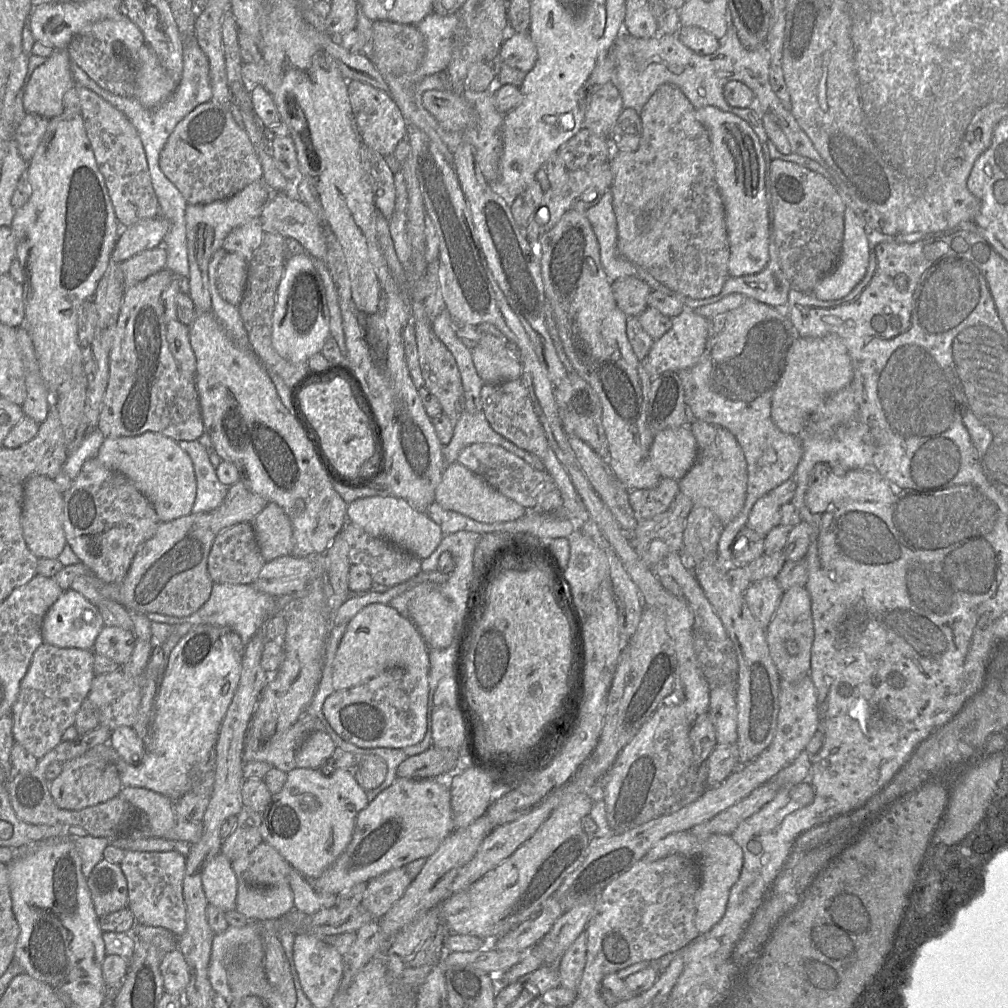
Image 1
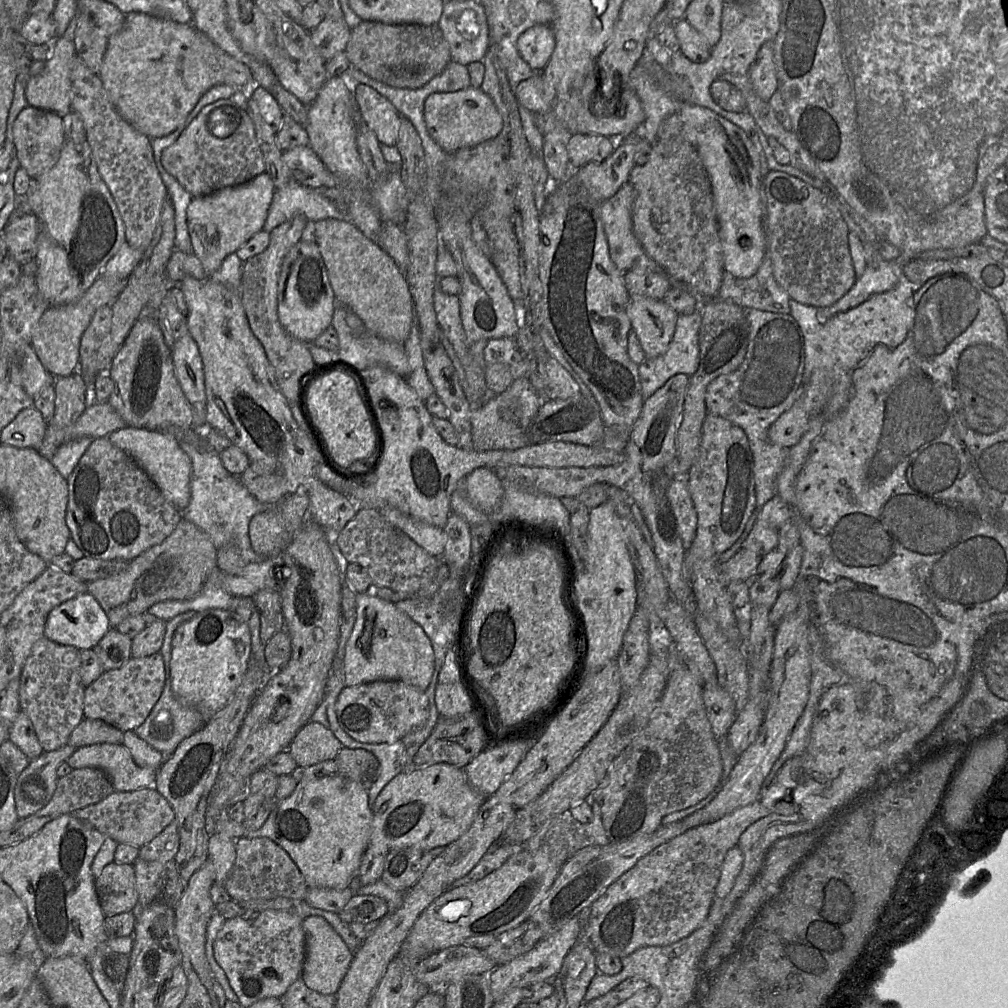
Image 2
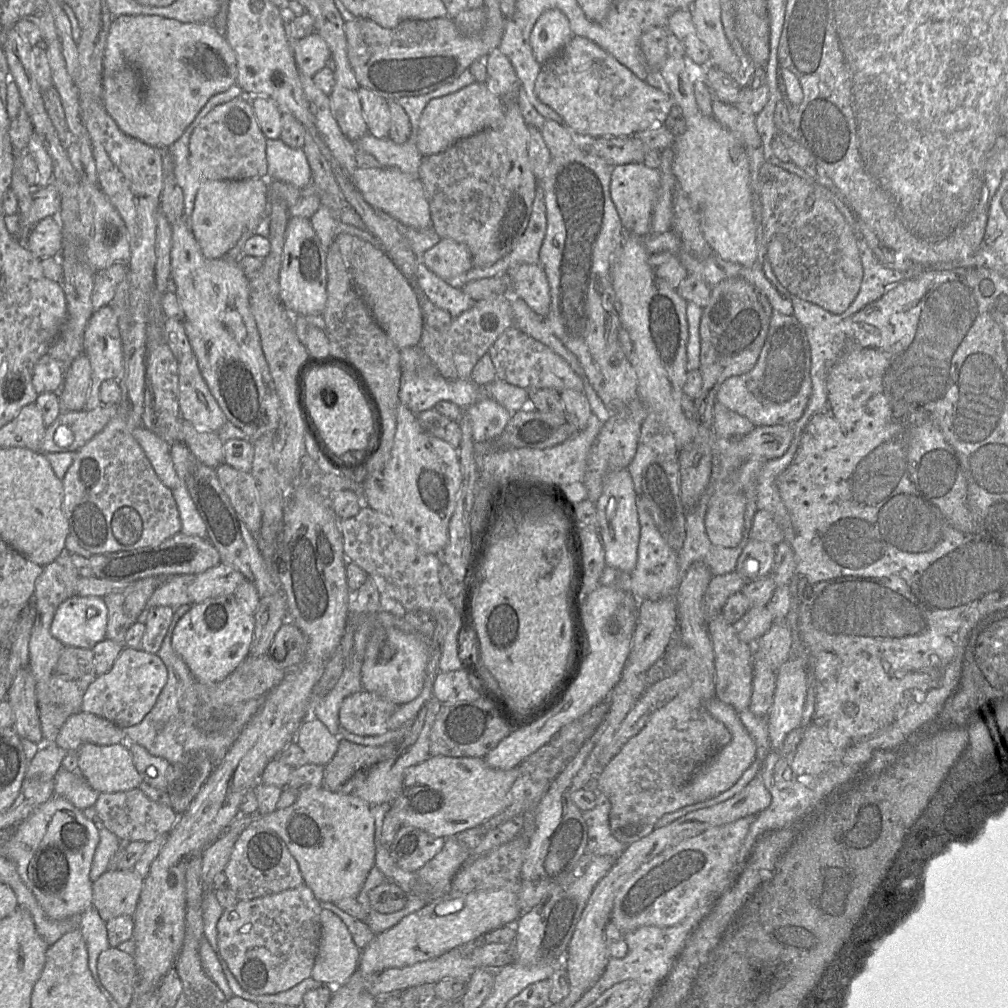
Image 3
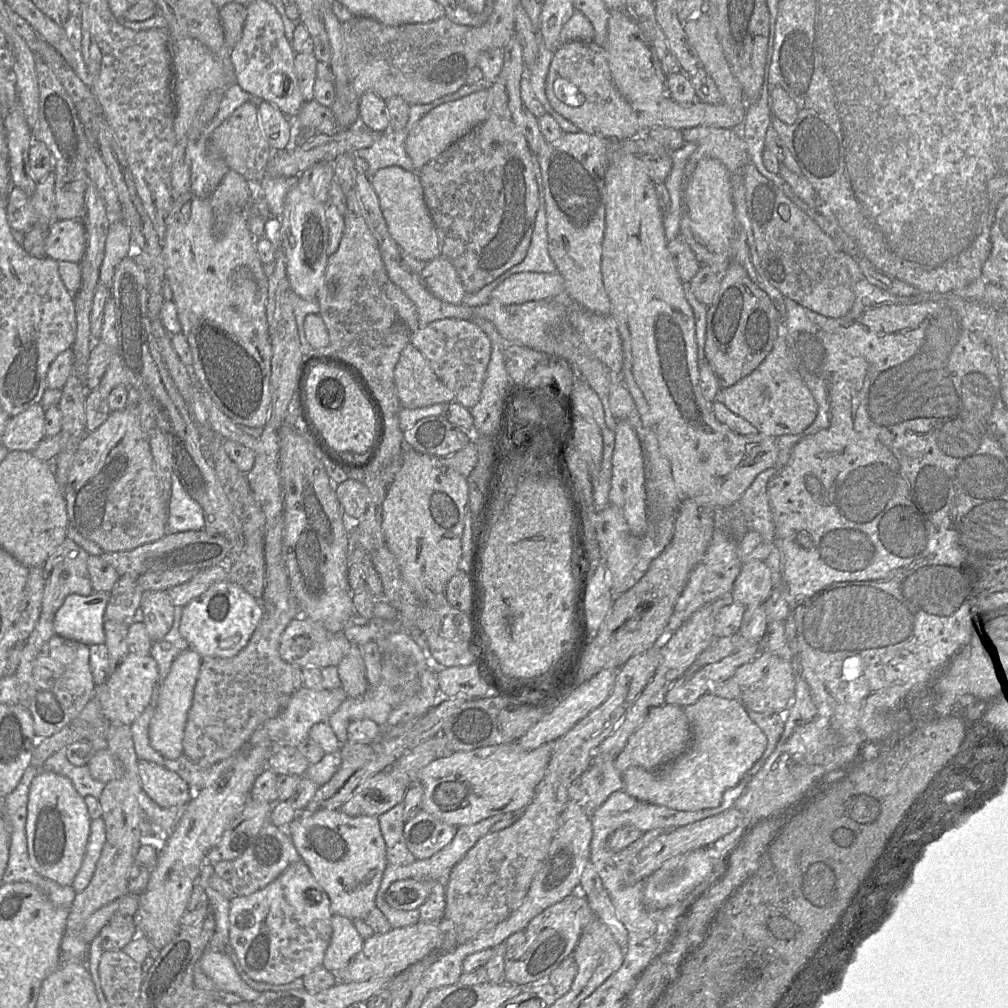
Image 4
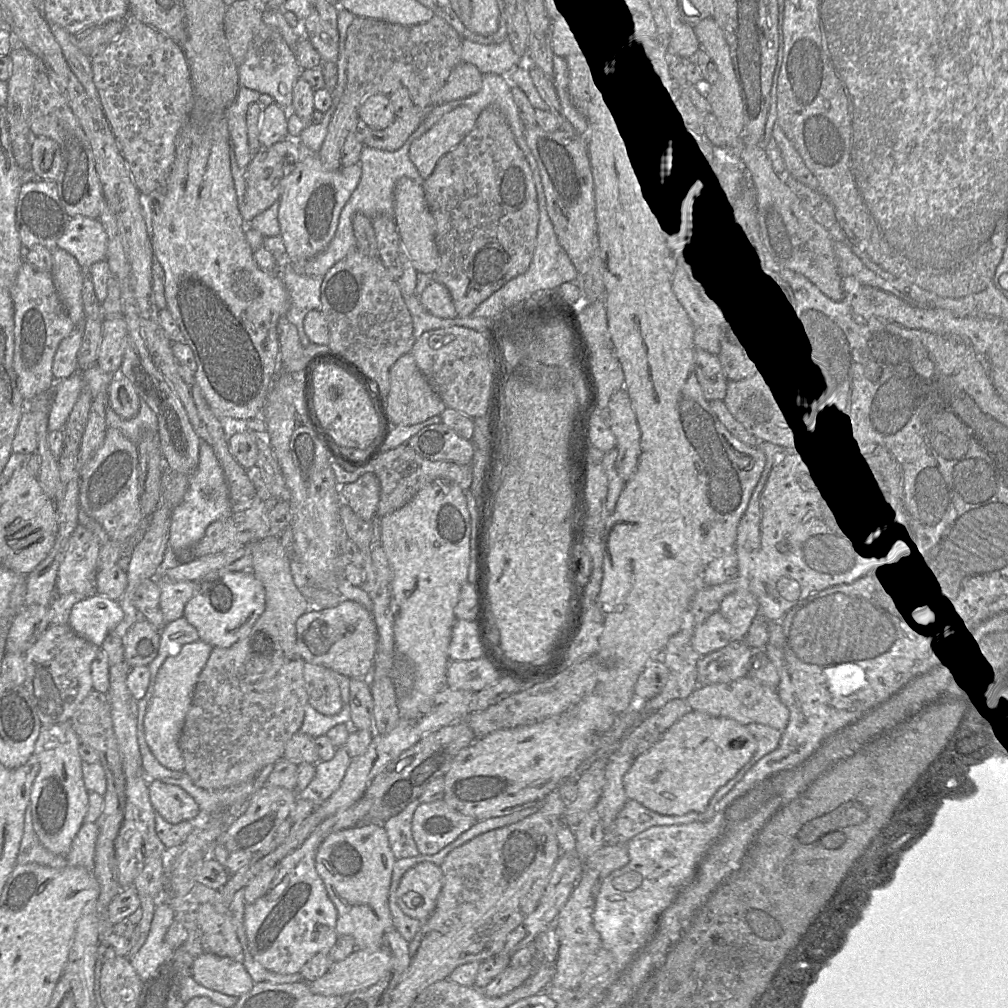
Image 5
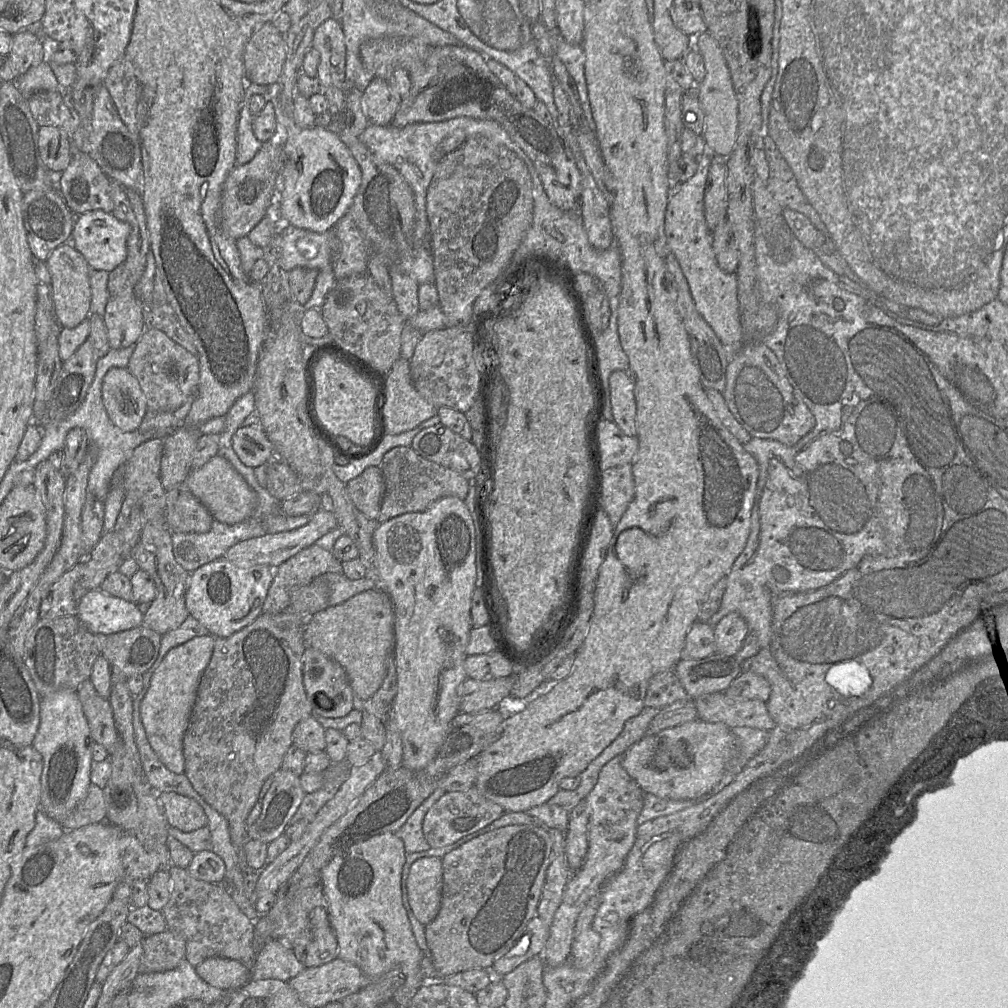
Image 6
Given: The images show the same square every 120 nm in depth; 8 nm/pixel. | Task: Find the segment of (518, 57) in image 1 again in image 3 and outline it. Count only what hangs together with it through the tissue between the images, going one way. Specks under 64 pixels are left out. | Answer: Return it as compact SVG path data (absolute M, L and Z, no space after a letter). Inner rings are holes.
M558 9L543 12L530 36L530 44L537 62L543 65L573 36L569 21L563 12Z

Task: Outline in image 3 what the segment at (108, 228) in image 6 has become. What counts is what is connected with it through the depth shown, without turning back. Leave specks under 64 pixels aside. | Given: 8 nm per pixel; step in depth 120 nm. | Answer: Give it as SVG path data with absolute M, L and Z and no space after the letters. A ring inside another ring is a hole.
M48 216L32 227L25 246L38 258L59 257L63 243L62 227L57 216Z

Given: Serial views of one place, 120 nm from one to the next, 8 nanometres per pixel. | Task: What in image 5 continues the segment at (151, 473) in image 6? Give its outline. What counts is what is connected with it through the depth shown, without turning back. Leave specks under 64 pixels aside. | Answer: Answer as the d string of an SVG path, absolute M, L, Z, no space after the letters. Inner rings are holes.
M155 578L160 587L160 609L165 622L171 623L184 616L187 602L196 592L197 583L165 582L161 578Z

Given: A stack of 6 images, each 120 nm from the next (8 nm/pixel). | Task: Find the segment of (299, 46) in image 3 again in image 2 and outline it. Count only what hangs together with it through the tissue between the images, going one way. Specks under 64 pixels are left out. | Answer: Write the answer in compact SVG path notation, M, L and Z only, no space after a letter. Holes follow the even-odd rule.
M325 17L310 32L310 38L321 57L327 61L337 53L345 51L350 34L351 29L344 18L332 19Z

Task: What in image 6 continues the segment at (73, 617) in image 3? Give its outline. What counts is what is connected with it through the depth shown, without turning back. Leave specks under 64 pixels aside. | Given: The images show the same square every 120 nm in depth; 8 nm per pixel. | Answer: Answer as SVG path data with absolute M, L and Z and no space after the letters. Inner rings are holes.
M95 589L81 598L77 617L93 634L107 635L126 631L142 625L144 614L134 602L114 597L101 589Z

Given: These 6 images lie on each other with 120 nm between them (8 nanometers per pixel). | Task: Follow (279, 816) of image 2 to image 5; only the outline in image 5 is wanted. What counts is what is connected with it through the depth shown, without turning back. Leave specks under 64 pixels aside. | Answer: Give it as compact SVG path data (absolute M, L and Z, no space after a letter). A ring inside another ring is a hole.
M361 823L330 834L320 844L316 870L337 910L336 932L354 939L356 948L381 948L383 934L393 927L388 896L397 859L381 824Z

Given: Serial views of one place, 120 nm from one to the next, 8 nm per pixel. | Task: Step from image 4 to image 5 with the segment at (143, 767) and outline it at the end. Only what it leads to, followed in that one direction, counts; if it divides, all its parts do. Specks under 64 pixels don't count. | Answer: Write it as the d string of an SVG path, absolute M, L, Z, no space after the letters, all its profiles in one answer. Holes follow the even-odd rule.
M160 780L148 781L151 804L166 821L177 824L197 817L199 807L183 788Z

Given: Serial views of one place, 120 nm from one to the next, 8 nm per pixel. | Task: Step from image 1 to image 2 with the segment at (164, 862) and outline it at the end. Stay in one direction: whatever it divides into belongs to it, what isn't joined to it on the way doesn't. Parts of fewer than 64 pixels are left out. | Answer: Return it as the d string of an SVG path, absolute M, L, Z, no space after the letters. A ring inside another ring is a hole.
M138 857L132 866L138 892L138 901L133 911L156 901L175 910L187 887L175 861L147 862Z

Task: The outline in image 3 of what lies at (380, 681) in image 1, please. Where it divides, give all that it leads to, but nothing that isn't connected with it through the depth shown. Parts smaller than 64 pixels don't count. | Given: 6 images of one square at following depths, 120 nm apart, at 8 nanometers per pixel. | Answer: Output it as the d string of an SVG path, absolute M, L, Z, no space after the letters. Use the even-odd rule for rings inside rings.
M363 689L342 702L339 711L340 725L360 736L382 735L389 730L388 720L398 706Z

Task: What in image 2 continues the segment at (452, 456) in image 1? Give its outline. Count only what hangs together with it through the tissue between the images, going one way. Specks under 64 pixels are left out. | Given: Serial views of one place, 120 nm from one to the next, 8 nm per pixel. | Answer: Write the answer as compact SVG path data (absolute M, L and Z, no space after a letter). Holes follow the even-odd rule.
M504 391L481 408L472 409L472 450L517 450L530 445L526 429L519 422L503 420L497 412L500 407L516 408L515 397L505 395Z

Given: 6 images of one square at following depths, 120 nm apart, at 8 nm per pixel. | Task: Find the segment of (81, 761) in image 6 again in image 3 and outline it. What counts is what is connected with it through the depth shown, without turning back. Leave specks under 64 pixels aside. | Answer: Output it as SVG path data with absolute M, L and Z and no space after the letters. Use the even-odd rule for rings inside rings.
M55 795L15 827L12 836L2 846L2 855L16 865L19 876L33 893L46 916L60 921L79 916L93 906L93 882L89 873L99 839L97 822L88 819L82 810L64 797Z

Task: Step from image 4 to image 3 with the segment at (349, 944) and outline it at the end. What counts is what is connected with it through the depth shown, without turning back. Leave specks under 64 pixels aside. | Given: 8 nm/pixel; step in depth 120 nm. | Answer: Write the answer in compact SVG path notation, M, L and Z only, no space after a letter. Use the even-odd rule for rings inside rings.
M323 909L320 922L319 949L310 977L330 987L341 986L358 969L361 950L336 914Z

